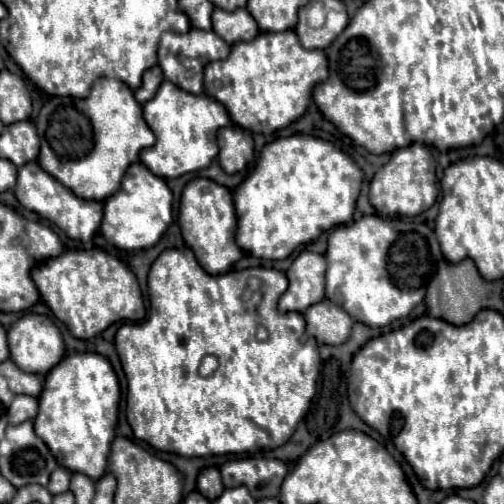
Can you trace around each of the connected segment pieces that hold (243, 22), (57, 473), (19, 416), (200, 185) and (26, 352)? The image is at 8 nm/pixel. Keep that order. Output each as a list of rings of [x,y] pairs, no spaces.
[[[216,8],[212,14],[212,26],[214,26],[216,34],[220,34],[220,38],[224,38],[224,42],[228,42],[228,44],[248,42],[248,40],[256,38],[260,32],[254,18],[244,8],[234,10],[234,12]]]
[[[56,468],[52,472],[52,478],[50,478],[50,484],[48,484],[48,492],[50,494],[62,494],[62,492],[68,492],[68,484],[70,484],[70,472],[64,470],[64,468]]]
[[[16,396],[10,406],[10,424],[34,420],[38,414],[38,400],[32,396]]]
[[[194,178],[186,184],[182,198],[180,198],[180,212],[178,222],[182,228],[184,242],[192,248],[196,254],[196,260],[208,274],[224,274],[230,272],[232,264],[236,264],[242,258],[242,250],[236,246],[236,214],[234,214],[234,202],[228,188],[216,184],[208,178]]]
[[[26,314],[18,322],[14,322],[8,330],[8,344],[10,344],[10,358],[20,366],[20,370],[30,374],[48,374],[64,356],[64,342],[60,330],[48,316],[40,314]]]

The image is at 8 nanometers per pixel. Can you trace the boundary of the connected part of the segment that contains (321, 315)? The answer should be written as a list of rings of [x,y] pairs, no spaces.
[[[322,300],[316,306],[310,306],[304,314],[308,334],[316,338],[320,344],[328,346],[340,346],[350,338],[350,330],[354,320],[340,310],[340,306]]]

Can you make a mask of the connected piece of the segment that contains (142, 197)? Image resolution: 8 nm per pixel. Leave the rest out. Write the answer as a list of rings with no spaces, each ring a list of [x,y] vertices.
[[[136,162],[126,170],[122,186],[104,202],[102,234],[120,250],[152,248],[172,222],[172,192],[166,182],[152,174],[144,164]]]

